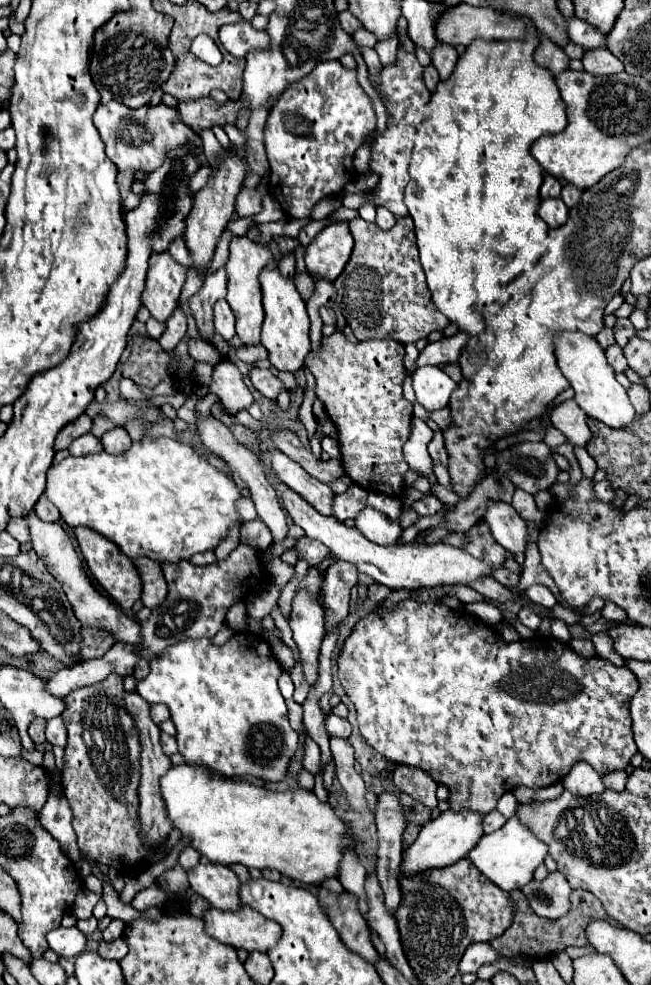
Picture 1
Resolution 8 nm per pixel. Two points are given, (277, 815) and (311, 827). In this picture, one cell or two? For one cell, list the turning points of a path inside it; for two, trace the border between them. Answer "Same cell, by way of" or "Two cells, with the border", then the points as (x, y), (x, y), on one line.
Same cell, by way of (294, 815)

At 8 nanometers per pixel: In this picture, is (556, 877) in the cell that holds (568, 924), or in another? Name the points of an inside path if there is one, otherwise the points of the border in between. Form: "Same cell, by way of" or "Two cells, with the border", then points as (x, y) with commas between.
Two cells, with the border (521, 890), (536, 916), (553, 920), (563, 917), (563, 915), (568, 913), (568, 910), (571, 908), (569, 899), (572, 889)

